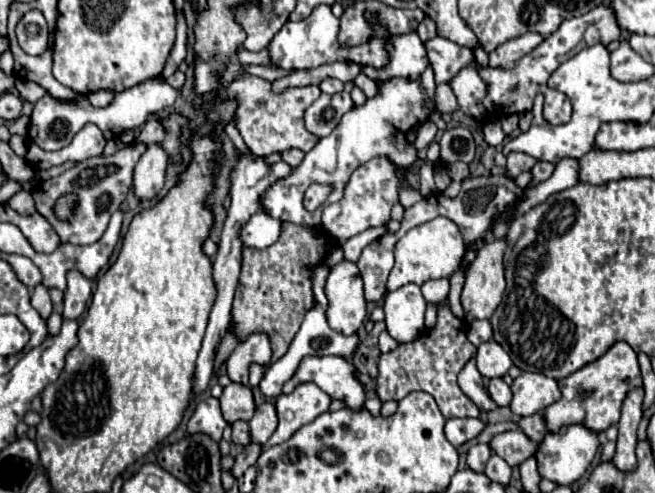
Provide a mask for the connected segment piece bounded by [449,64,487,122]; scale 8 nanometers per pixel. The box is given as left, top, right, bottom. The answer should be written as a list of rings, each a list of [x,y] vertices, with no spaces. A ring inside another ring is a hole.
[[[473,64],[469,68],[463,68],[457,76],[453,76],[449,86],[453,88],[457,102],[467,116],[479,118],[479,122],[487,120],[485,108],[481,104],[481,100],[485,96],[485,84],[477,76],[477,68],[473,68]]]

